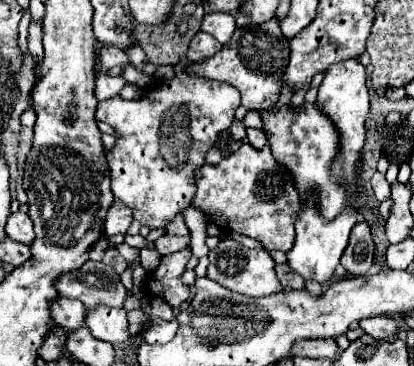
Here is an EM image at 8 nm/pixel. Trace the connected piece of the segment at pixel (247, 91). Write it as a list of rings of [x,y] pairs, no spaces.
[[[271,18],[259,26],[247,26],[247,34],[237,36],[235,42],[225,44],[215,56],[193,62],[187,66],[189,76],[219,80],[235,86],[241,92],[241,104],[247,110],[267,110],[271,108],[281,92],[281,74],[289,62],[289,40],[281,34],[277,18]]]

